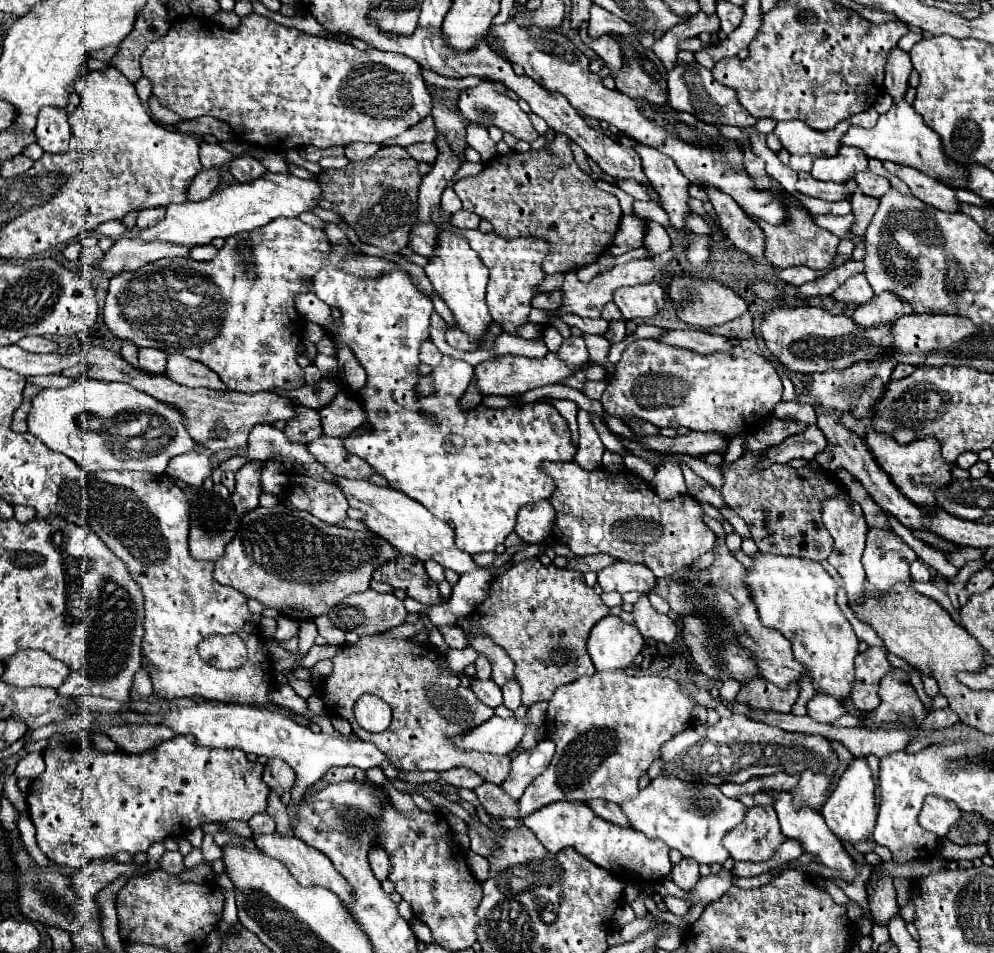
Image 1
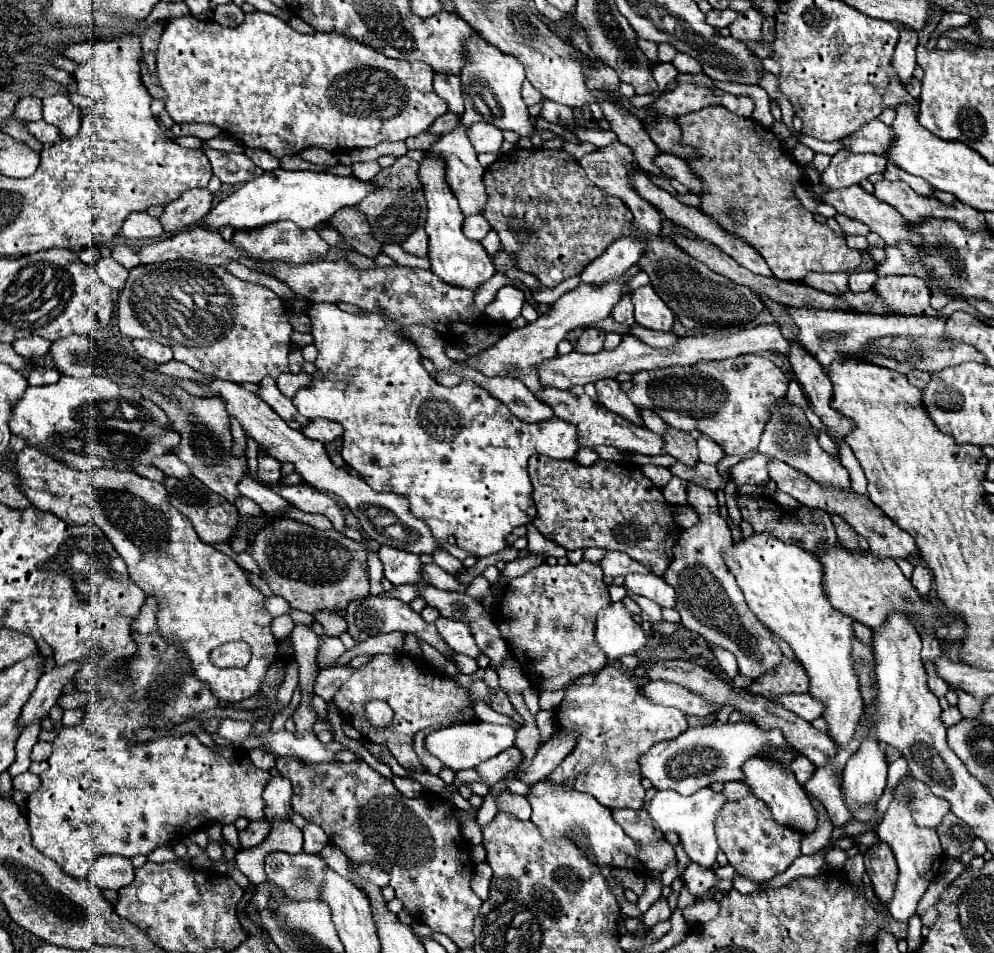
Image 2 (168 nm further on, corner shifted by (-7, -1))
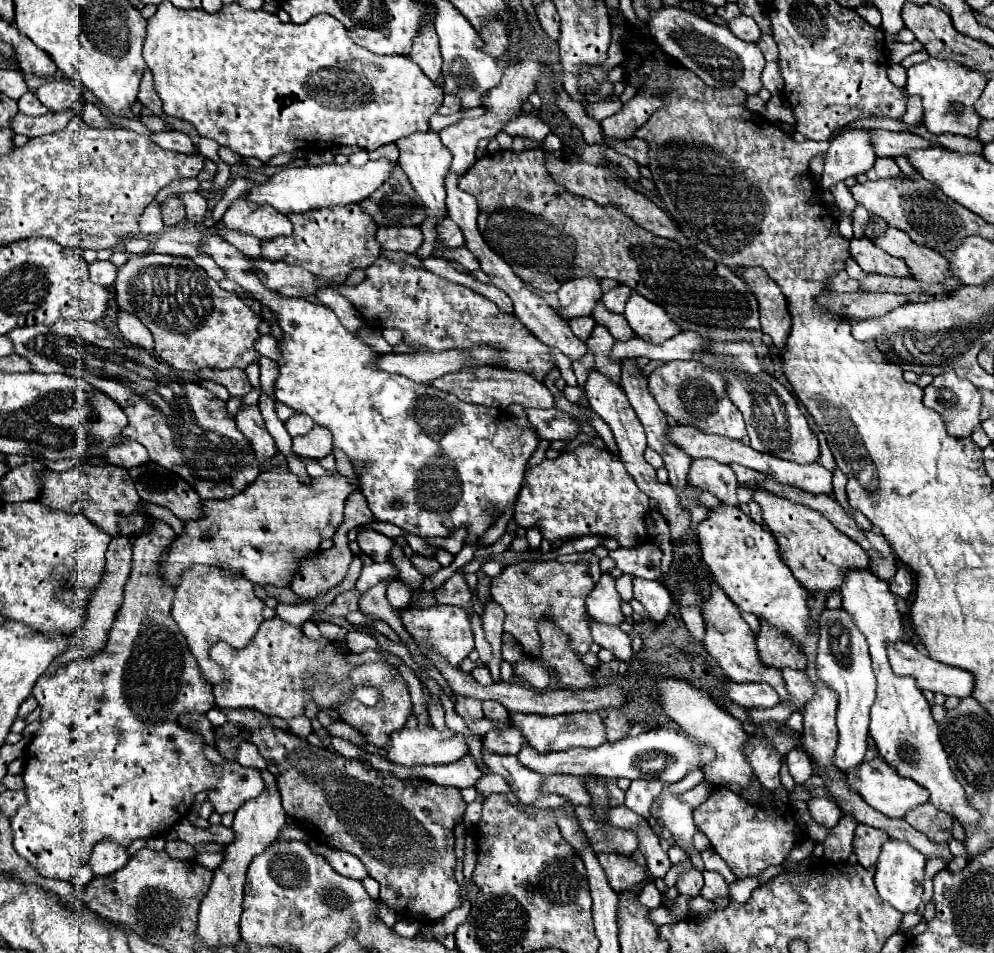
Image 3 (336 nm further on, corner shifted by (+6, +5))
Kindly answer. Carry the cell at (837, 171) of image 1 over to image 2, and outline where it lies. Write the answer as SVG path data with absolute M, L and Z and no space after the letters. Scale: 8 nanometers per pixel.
M843 148L831 158L829 168L821 174L821 182L829 188L847 188L859 184L871 174L883 174L887 160L877 154L853 154L849 148Z

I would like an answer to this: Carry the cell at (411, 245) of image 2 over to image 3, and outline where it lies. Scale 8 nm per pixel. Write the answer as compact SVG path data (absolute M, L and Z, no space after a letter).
M390 226L390 228L380 228L376 232L376 240L384 250L400 250L400 252L410 252L414 254L424 238L418 226Z

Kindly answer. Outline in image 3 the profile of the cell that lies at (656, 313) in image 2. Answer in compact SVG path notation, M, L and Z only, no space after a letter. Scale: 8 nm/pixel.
M638 292L630 294L624 316L638 338L650 340L654 344L660 344L680 332L680 328L668 318L668 314L658 304L646 300Z

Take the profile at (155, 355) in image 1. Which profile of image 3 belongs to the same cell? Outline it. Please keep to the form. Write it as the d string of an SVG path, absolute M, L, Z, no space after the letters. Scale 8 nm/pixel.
M120 312L118 314L118 328L120 328L122 336L132 346L138 346L138 348L144 348L144 350L152 350L154 348L152 334L148 332L148 328L140 320L136 320L136 316L130 316L126 312Z

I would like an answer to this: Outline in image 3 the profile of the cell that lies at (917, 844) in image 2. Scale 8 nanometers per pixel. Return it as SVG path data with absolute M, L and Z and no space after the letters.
M888 838L882 844L882 852L880 852L880 858L876 864L876 876L874 876L880 898L884 902L892 904L898 912L904 912L904 914L914 912L922 902L924 866L926 866L926 858L916 848L912 848L908 842Z

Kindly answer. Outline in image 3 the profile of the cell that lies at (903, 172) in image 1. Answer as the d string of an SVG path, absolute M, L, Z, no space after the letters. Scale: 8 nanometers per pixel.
M878 158L870 172L876 174L876 178L894 178L894 176L902 176L902 172L900 172L898 164L894 162L894 158Z

